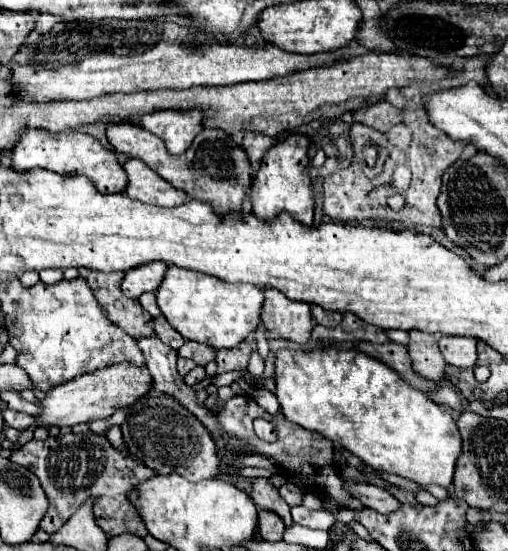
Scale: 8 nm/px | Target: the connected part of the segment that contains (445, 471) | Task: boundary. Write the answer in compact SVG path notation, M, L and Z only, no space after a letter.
M323 346L311 352L279 350L275 358L275 384L275 396L289 422L323 434L337 446L361 458L373 470L397 474L421 486L437 484L449 488L453 484L455 462L461 454L461 436L455 420L445 406L435 404L423 392L411 388L383 362L367 356L365 352L337 350L335 346Z

